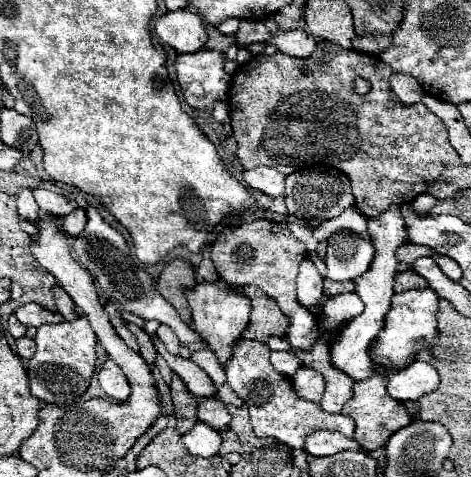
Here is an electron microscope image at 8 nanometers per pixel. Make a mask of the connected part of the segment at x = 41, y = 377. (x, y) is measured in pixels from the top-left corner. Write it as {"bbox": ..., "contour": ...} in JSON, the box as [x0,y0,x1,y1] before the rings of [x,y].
{"bbox":[26,316,96,404],"contour":[[[78,316],[72,322],[44,324],[36,332],[36,354],[26,362],[30,392],[48,404],[68,404],[86,392],[96,368],[96,334],[88,318]]]}

